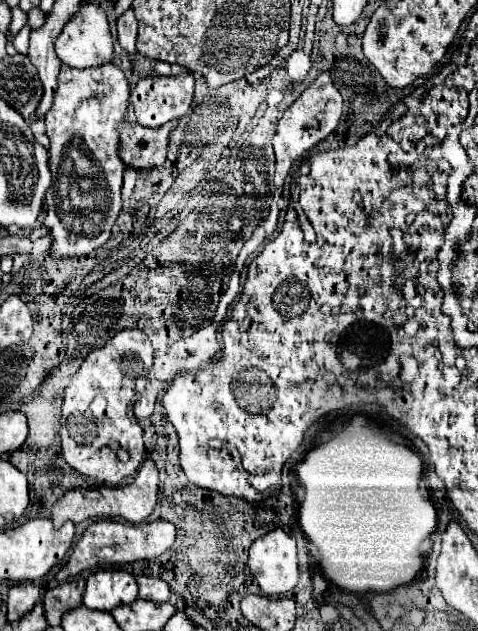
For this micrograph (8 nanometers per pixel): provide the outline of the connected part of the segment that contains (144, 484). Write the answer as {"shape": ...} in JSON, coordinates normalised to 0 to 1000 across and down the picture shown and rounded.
{"shape":[[[308,727],[295,737],[295,746],[287,750],[282,762],[270,769],[257,769],[249,775],[241,772],[207,772],[207,775],[149,775],[140,778],[115,800],[111,800],[111,832],[128,835],[136,826],[169,829],[195,819],[257,819],[270,829],[295,829],[303,826],[328,797],[328,740],[316,727]]]}

